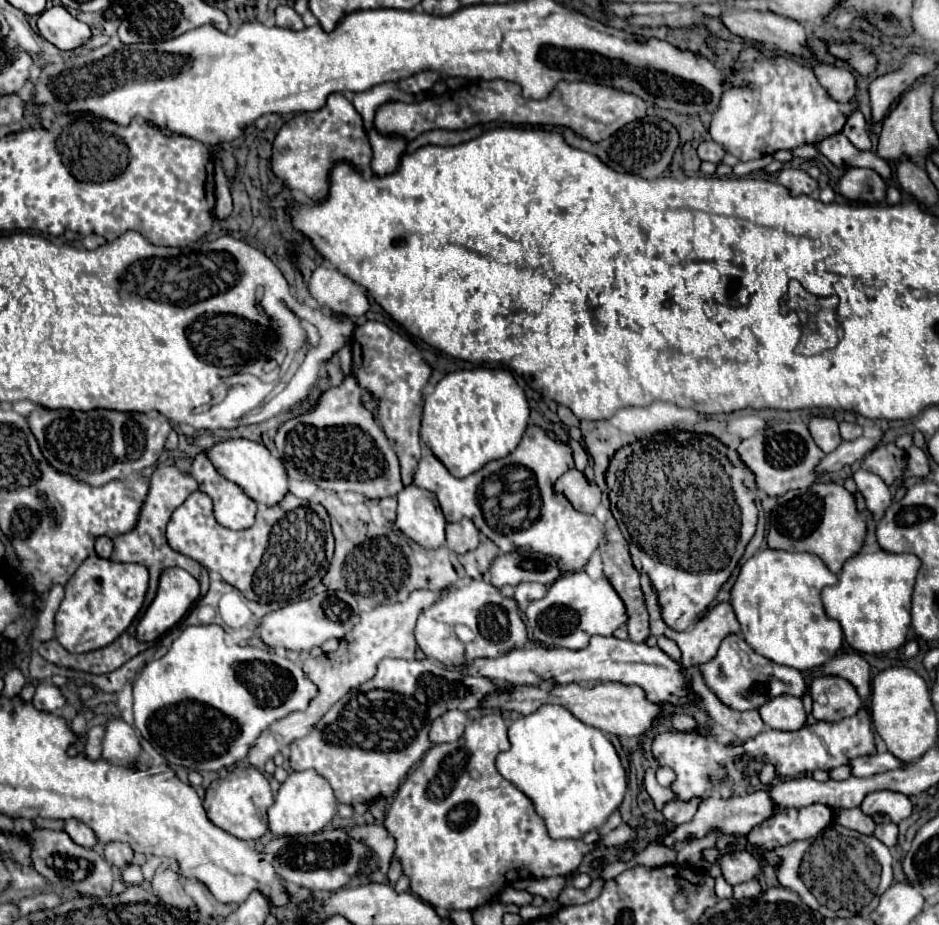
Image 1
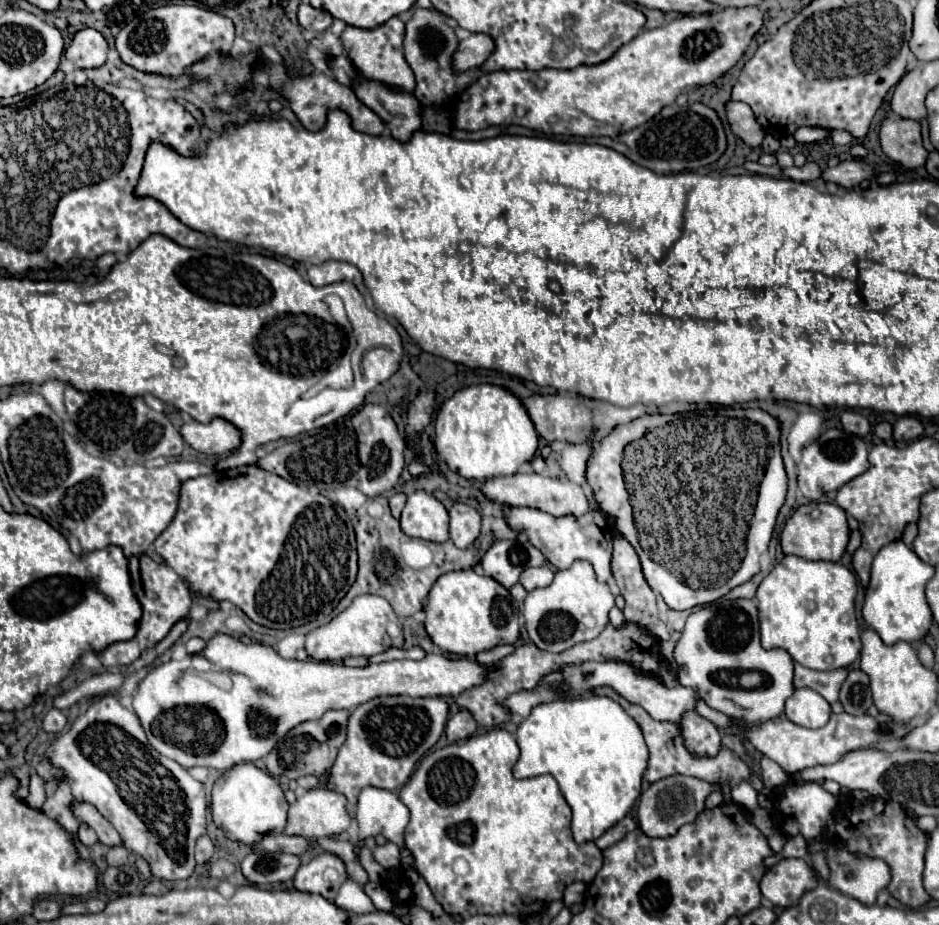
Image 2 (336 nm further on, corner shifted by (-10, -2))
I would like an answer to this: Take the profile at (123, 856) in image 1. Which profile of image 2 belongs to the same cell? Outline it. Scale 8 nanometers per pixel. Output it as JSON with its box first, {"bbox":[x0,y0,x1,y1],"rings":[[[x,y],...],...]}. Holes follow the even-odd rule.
{"bbox":[107,846,127,866],"rings":[[[123,846],[109,848],[109,852],[107,852],[107,864],[109,866],[125,866],[127,864],[127,850]]]}

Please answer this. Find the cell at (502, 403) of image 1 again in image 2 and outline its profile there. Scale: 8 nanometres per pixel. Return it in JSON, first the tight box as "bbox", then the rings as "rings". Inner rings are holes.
{"bbox":[435,384,539,480],"rings":[[[477,384],[457,390],[439,408],[435,416],[435,432],[439,458],[451,472],[475,480],[515,474],[523,462],[529,462],[535,456],[539,442],[535,426],[521,400],[493,384]]]}

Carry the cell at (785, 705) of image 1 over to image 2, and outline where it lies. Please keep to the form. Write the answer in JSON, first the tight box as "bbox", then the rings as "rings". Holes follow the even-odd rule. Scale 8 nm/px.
{"bbox":[785,688,831,728],"rings":[[[801,688],[785,702],[785,716],[805,728],[821,728],[831,716],[829,702],[811,688]]]}

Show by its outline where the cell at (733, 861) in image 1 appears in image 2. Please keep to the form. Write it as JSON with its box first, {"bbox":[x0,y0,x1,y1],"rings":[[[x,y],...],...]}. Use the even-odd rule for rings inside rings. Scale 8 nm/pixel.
{"bbox":[761,858,817,906],"rings":[[[785,858],[771,866],[761,880],[761,894],[773,906],[797,906],[799,898],[817,886],[815,870],[801,858]]]}

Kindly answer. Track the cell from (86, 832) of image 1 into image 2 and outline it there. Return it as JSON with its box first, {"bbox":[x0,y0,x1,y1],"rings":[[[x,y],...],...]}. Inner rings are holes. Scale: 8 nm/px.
{"bbox":[77,824,97,848],"rings":[[[81,824],[79,832],[77,832],[77,838],[79,838],[87,848],[91,848],[93,844],[97,844],[97,834],[95,834],[93,828],[89,828],[87,824]]]}

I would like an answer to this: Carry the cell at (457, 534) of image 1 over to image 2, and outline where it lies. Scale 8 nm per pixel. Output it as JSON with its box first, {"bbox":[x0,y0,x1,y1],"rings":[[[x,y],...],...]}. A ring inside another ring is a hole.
{"bbox":[449,502,481,548],"rings":[[[455,502],[449,510],[449,516],[451,516],[449,538],[457,548],[469,548],[479,536],[479,528],[481,528],[479,512],[467,504]]]}

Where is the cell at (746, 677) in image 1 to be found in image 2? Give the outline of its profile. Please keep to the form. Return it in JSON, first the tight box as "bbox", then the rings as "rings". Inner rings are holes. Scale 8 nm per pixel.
{"bbox":[673,598,793,724],"rings":[[[721,598],[713,604],[695,608],[695,612],[689,614],[673,652],[681,686],[693,688],[709,708],[715,708],[729,718],[743,720],[745,724],[763,724],[781,716],[785,700],[793,694],[793,658],[785,650],[765,650],[759,644],[757,624],[757,606],[753,600]]]}

